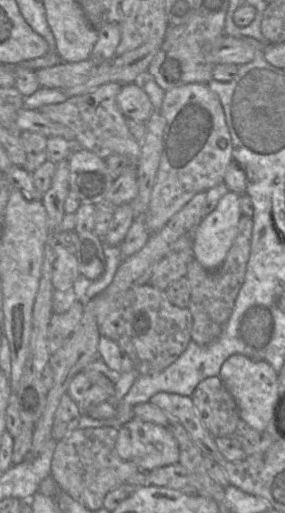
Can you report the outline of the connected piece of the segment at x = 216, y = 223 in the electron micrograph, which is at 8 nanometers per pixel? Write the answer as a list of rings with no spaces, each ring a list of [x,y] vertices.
[[[228,192],[221,198],[216,208],[202,219],[195,233],[193,253],[204,268],[213,271],[222,265],[237,235],[241,216],[240,195]]]

